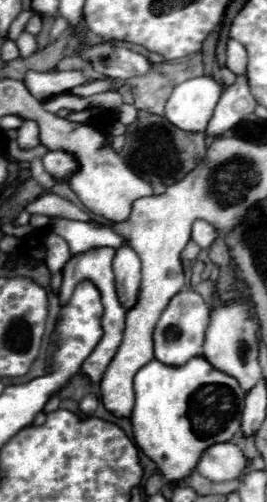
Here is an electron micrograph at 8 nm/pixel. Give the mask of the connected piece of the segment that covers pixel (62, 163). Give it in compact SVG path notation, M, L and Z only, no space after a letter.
M49 151L43 155L43 167L49 175L57 177L57 179L69 179L71 173L77 169L77 161L63 151Z

